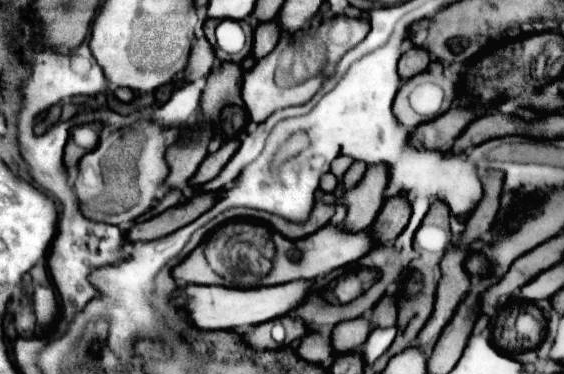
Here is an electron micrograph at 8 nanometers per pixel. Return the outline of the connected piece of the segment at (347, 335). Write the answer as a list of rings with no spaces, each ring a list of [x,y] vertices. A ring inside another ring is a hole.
[[[359,316],[355,320],[345,320],[339,322],[333,328],[333,348],[337,352],[353,352],[353,350],[361,350],[365,340],[369,338],[371,332],[371,320],[365,316]]]

